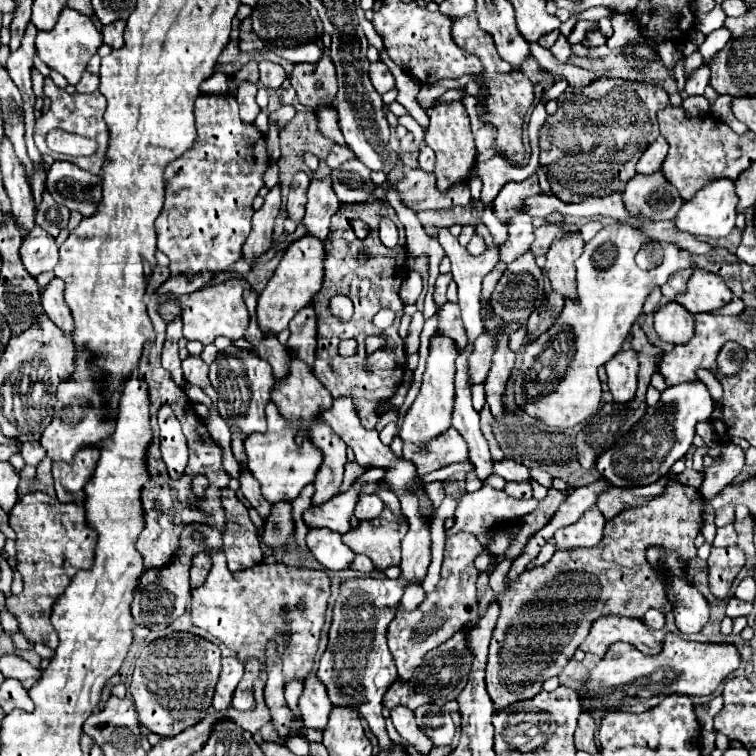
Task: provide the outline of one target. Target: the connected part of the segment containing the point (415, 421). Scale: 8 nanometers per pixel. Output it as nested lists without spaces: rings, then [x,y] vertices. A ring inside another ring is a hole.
[[[436,330],[436,334],[430,338],[430,354],[428,354],[428,362],[426,362],[426,370],[424,370],[424,378],[422,378],[422,386],[418,392],[418,398],[414,400],[414,404],[410,406],[410,410],[406,412],[402,430],[400,430],[400,438],[406,442],[428,442],[432,438],[436,438],[436,434],[442,434],[444,430],[450,428],[450,420],[452,420],[452,402],[454,402],[454,376],[456,376],[456,358],[458,358],[458,348],[456,342],[442,334],[440,330]]]

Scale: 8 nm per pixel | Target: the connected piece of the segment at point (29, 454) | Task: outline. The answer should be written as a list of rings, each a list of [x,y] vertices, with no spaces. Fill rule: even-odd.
[[[26,442],[22,446],[22,456],[24,456],[26,464],[38,466],[42,462],[42,458],[46,456],[46,450],[40,446],[40,442]]]

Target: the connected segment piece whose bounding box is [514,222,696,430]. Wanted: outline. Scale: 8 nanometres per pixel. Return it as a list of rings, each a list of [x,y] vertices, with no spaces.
[[[614,222],[604,226],[584,246],[582,256],[576,260],[576,300],[566,298],[556,322],[524,348],[522,364],[514,376],[518,410],[556,430],[574,428],[598,412],[602,396],[598,366],[606,364],[622,348],[632,324],[642,314],[646,296],[674,272],[684,268],[696,270],[686,252],[666,242],[662,242],[664,262],[654,270],[640,270],[634,256],[644,240],[646,236],[640,230]]]

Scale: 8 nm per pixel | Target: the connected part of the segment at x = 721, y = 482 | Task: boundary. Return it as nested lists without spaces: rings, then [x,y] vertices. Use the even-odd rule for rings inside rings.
[[[730,444],[722,446],[722,460],[714,462],[710,468],[706,468],[706,478],[700,486],[700,494],[710,500],[714,498],[724,486],[728,486],[744,468],[744,452],[742,448]]]

